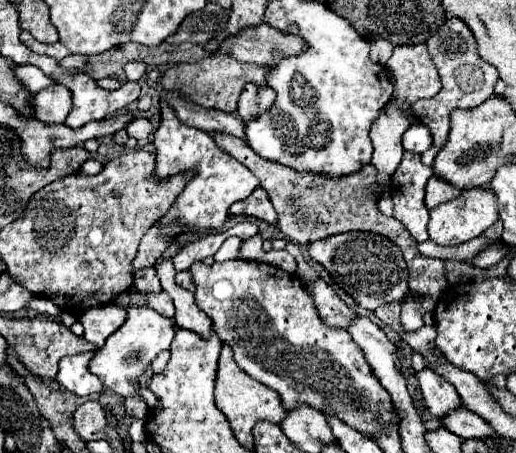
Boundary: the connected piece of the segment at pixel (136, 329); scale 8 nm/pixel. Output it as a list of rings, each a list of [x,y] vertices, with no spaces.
[[[130,305],[130,307],[126,307],[126,311],[128,311],[128,319],[124,321],[124,325],[118,331],[114,331],[108,337],[104,347],[96,351],[96,355],[90,361],[90,371],[94,375],[98,375],[104,381],[104,387],[108,387],[110,391],[114,391],[122,397],[142,399],[142,395],[136,389],[140,375],[152,365],[152,361],[162,351],[170,349],[170,343],[172,343],[174,331],[176,331],[176,321],[172,317],[160,315],[158,311],[154,311],[150,307]]]

